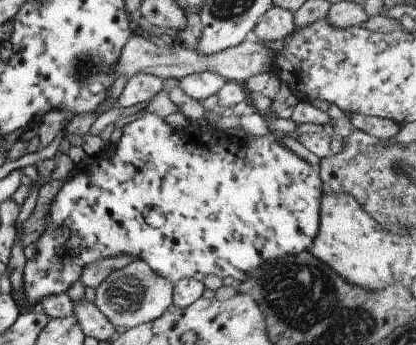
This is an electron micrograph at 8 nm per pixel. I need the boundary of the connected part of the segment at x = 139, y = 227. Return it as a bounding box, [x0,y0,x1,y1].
[19,113,324,312]

